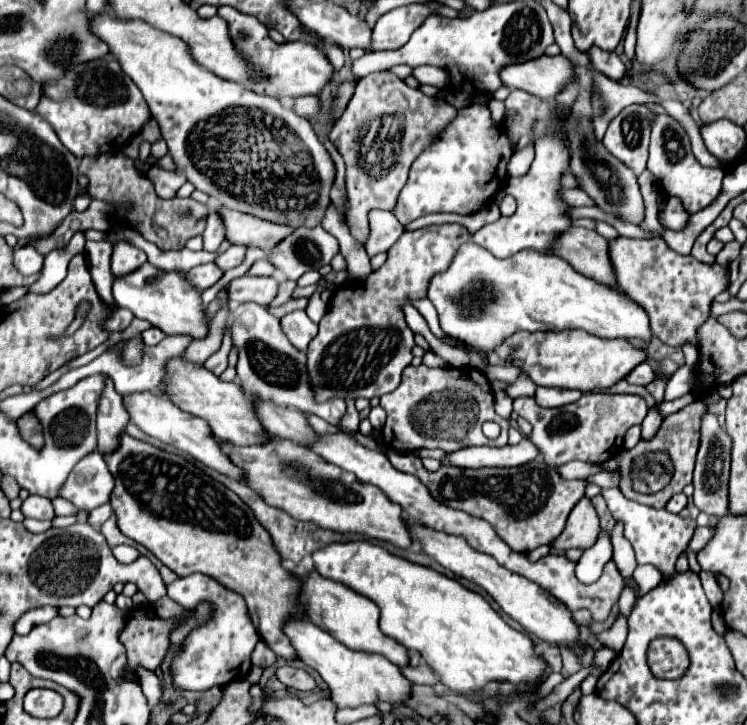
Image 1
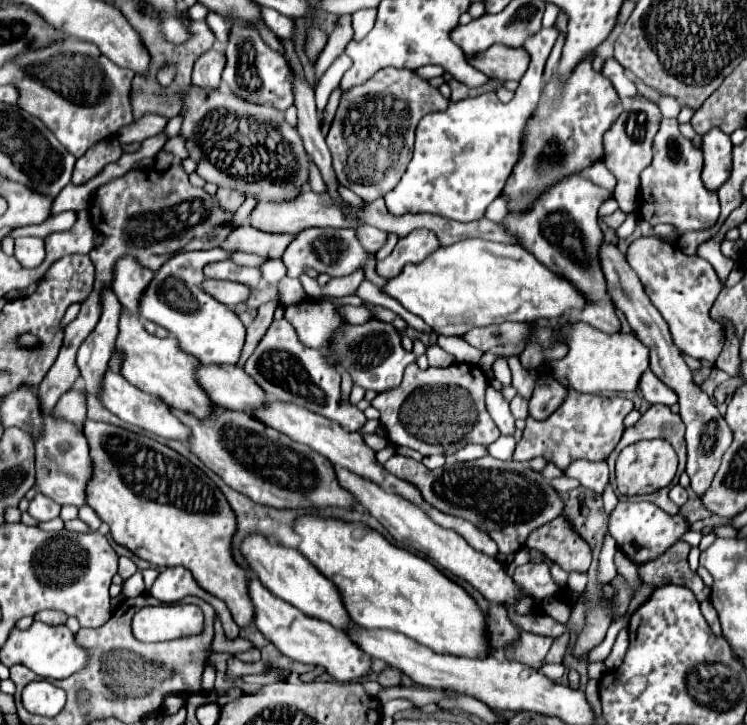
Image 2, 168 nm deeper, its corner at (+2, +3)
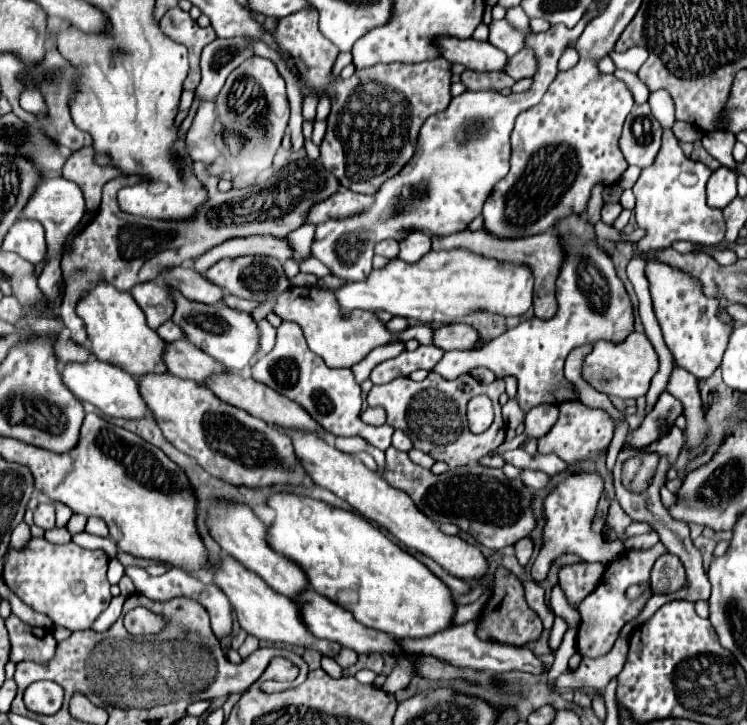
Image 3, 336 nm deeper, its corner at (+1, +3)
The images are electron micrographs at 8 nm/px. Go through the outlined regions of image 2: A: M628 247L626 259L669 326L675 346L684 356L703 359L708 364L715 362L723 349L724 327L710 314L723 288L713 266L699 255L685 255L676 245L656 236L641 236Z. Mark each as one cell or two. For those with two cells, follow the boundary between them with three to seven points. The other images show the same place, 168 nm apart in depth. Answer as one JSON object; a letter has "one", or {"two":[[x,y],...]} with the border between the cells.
{"A":"one"}

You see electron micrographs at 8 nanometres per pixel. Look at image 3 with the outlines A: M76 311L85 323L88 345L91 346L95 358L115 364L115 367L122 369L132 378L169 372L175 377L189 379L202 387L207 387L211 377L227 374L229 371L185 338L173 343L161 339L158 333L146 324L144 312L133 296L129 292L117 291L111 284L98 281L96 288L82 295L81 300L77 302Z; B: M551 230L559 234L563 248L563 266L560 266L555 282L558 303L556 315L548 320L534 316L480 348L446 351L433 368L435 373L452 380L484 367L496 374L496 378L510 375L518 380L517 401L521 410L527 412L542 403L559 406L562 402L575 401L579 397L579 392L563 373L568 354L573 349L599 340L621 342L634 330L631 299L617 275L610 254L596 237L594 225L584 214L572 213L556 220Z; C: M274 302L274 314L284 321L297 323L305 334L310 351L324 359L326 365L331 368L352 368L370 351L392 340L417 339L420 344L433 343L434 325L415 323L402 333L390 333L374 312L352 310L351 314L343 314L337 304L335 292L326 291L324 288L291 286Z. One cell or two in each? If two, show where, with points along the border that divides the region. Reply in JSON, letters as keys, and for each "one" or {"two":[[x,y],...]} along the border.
{"A":{"two":[[167,343],[162,355],[167,371]]},"B":"one","C":"one"}

